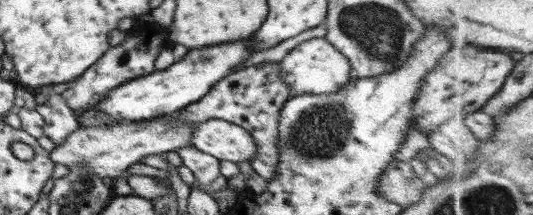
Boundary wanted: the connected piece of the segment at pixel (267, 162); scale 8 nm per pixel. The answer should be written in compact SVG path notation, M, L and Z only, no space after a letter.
M258 63L225 75L205 93L204 97L180 110L178 120L198 124L208 119L218 119L242 126L255 143L255 154L249 159L249 164L262 179L270 181L274 179L278 163L278 111L288 98L289 87L280 79L279 63Z

